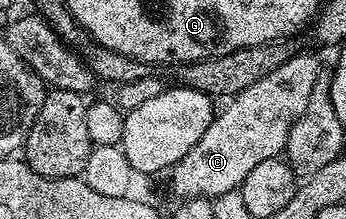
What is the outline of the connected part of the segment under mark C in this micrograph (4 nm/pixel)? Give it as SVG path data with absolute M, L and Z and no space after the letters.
M303 51L296 54L284 67L276 67L272 75L264 75L260 83L252 83L235 97L229 98L226 105L210 122L208 131L200 135L200 143L184 155L169 174L170 185L174 188L175 198L209 197L211 199L235 192L242 180L264 159L279 156L288 143L292 125L300 119L308 105L309 96L320 76L318 61L313 52Z

